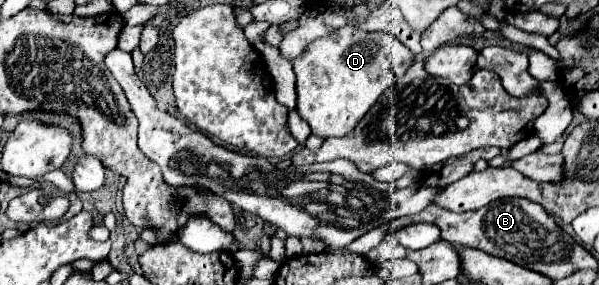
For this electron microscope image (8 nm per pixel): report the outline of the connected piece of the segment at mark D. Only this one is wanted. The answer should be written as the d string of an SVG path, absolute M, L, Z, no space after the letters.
M358 27L336 29L330 37L318 39L294 59L298 113L318 137L344 137L368 113L376 99L414 63L414 53L388 33L368 33Z

